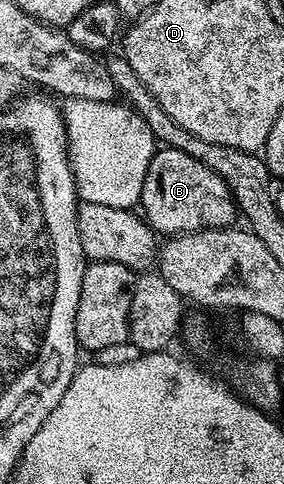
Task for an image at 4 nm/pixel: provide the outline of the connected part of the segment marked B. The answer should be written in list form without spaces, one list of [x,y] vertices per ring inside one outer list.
[[[170,147],[154,150],[151,165],[147,165],[147,177],[143,177],[139,207],[145,222],[165,237],[183,235],[187,231],[207,231],[210,227],[231,227],[236,220],[233,218],[239,215],[233,193],[223,177],[216,175],[203,161],[195,161],[195,157],[187,157],[187,153]]]

